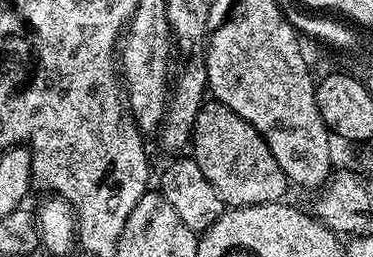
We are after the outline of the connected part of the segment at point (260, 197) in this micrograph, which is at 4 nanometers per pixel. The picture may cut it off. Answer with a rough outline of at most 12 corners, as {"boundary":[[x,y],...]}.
{"boundary":[[210,99],[192,156],[227,206],[285,198],[260,131]]}

